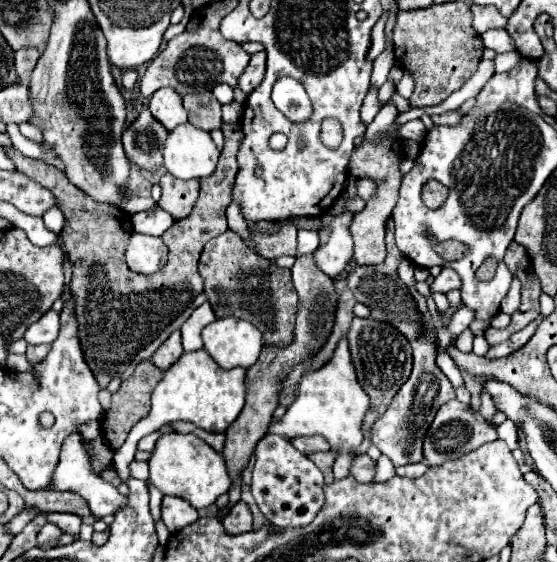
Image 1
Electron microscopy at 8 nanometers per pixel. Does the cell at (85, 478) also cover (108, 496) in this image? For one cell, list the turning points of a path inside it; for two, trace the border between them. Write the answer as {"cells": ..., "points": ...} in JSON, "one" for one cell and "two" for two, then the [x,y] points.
{"cells":"one","points":[[96,489]]}

